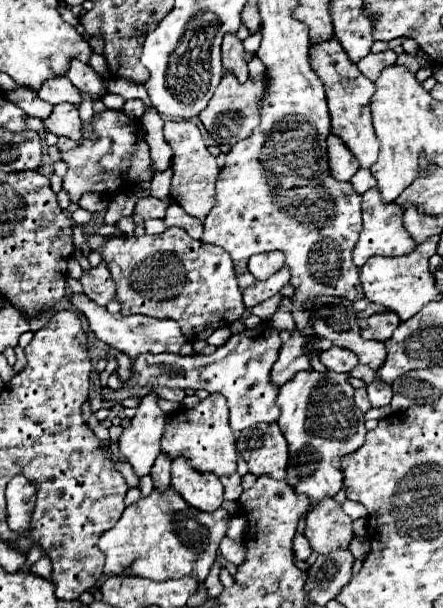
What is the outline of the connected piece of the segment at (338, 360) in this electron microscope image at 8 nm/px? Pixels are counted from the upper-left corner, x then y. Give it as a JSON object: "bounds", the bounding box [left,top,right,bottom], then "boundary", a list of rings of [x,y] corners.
{"bounds":[320,346,358,372],"boundary":[[[332,346],[330,350],[320,352],[320,362],[322,362],[328,370],[334,370],[334,372],[350,372],[350,370],[358,364],[358,358],[356,358],[356,354],[350,352],[350,350]]]}

